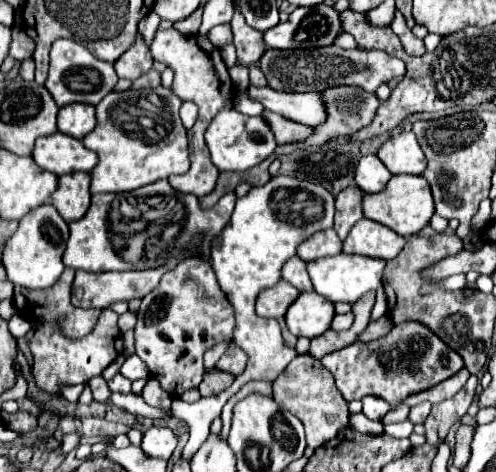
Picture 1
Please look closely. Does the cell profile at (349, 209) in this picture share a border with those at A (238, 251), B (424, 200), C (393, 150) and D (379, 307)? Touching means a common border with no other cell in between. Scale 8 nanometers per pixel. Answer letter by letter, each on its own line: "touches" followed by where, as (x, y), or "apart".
A: touches (334, 211)
B: touches (361, 205)
C: apart
D: apart

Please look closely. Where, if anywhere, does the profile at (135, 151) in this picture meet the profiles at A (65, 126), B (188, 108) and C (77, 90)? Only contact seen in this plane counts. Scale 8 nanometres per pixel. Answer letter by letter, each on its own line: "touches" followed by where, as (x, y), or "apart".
A: touches (94, 127)
B: touches (180, 117)
C: touches (104, 98)

